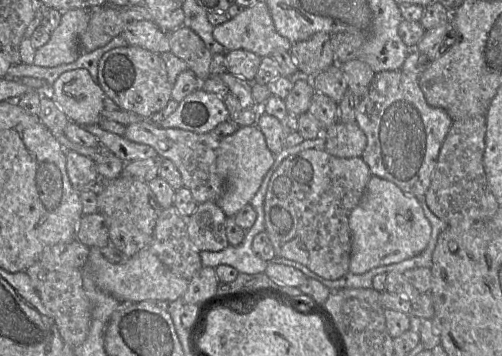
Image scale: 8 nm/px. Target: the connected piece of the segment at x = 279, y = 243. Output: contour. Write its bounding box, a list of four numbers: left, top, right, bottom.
[264,149,371,280]

